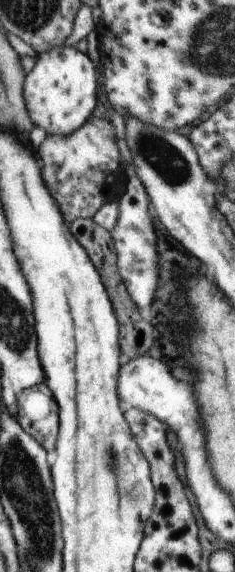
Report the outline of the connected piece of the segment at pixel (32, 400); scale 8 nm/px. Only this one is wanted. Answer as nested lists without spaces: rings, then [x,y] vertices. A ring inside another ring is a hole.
[[[46,384],[26,388],[18,396],[17,420],[20,426],[47,452],[54,450],[58,436],[58,406]]]

